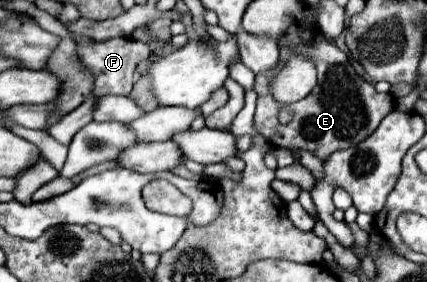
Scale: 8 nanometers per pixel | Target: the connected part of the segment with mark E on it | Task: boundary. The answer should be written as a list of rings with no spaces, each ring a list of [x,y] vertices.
[[[316,41],[314,47],[306,45],[300,49],[304,49],[304,53],[316,65],[320,73],[320,83],[308,97],[296,103],[290,103],[294,111],[294,121],[282,127],[276,119],[278,109],[282,105],[272,97],[268,77],[256,77],[256,83],[260,83],[260,99],[258,99],[254,123],[256,123],[256,129],[268,139],[270,145],[286,147],[286,149],[294,149],[294,145],[298,145],[300,149],[312,151],[320,161],[326,161],[330,153],[348,149],[352,145],[358,145],[366,137],[370,137],[378,129],[380,121],[396,109],[396,103],[390,93],[378,93],[374,85],[366,83],[354,71],[346,53],[340,51],[334,43]]]

